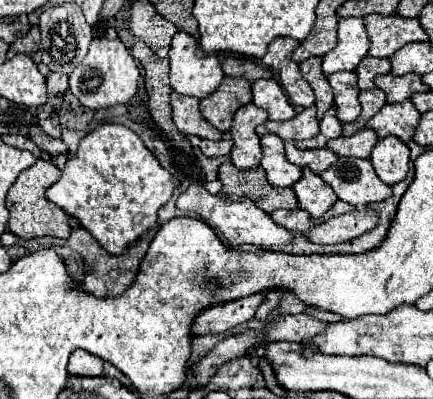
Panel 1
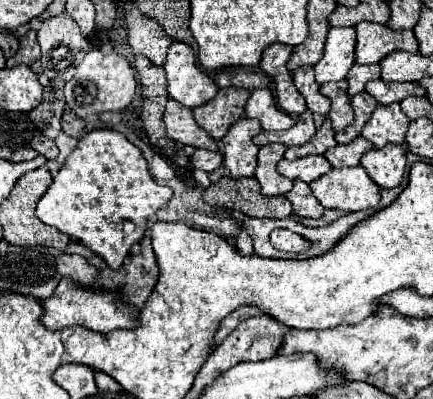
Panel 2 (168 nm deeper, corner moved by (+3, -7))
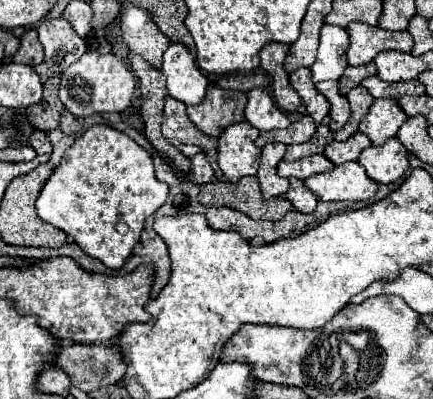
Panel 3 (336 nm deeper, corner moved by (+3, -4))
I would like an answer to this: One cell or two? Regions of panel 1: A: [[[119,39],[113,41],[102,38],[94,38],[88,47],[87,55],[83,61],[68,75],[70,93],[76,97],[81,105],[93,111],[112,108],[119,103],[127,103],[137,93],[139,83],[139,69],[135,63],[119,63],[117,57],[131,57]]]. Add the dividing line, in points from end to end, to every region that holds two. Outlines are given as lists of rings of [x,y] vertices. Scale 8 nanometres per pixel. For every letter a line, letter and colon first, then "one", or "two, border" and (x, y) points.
A: one

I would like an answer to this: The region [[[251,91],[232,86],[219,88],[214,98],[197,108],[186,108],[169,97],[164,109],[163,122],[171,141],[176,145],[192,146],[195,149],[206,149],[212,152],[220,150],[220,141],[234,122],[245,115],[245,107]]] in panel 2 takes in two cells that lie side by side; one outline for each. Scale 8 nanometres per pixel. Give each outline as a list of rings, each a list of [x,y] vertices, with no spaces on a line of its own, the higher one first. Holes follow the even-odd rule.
[[[219,88],[212,100],[192,109],[194,119],[213,140],[220,142],[230,126],[244,117],[250,96],[251,91],[242,88]]]
[[[169,97],[163,115],[166,135],[176,145],[192,146],[195,149],[206,149],[212,152],[220,150],[220,142],[213,140],[210,134],[198,126],[191,108]]]

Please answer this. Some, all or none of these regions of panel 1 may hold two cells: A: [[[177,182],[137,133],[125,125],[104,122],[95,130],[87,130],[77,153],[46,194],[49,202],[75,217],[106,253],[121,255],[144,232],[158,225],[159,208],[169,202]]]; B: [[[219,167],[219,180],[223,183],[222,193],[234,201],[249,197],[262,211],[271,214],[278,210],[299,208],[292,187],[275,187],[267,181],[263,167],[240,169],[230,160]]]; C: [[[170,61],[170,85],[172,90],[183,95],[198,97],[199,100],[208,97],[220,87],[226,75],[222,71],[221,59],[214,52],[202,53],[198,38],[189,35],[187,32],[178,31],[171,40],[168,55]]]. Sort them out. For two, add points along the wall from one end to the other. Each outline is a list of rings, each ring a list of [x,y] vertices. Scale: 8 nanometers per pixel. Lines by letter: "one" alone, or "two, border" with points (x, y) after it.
A: one
B: one
C: one

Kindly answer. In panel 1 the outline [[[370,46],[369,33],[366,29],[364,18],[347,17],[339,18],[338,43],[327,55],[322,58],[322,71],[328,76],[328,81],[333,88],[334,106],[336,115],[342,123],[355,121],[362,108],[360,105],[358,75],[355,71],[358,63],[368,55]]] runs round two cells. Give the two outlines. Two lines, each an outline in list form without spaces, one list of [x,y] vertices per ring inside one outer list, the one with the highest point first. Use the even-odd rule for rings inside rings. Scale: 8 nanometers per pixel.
[[[339,18],[338,43],[322,58],[325,76],[337,72],[355,71],[358,63],[368,55],[369,33],[364,18]]]
[[[356,71],[337,72],[328,75],[328,81],[333,88],[336,115],[342,123],[355,121],[362,108],[360,105],[358,75]]]

